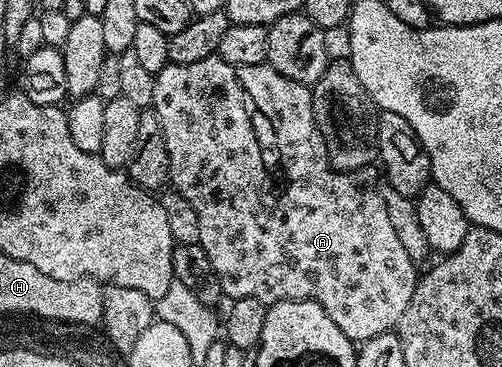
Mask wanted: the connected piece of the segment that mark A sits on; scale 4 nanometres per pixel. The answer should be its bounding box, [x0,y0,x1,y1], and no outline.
[153,55,417,343]

